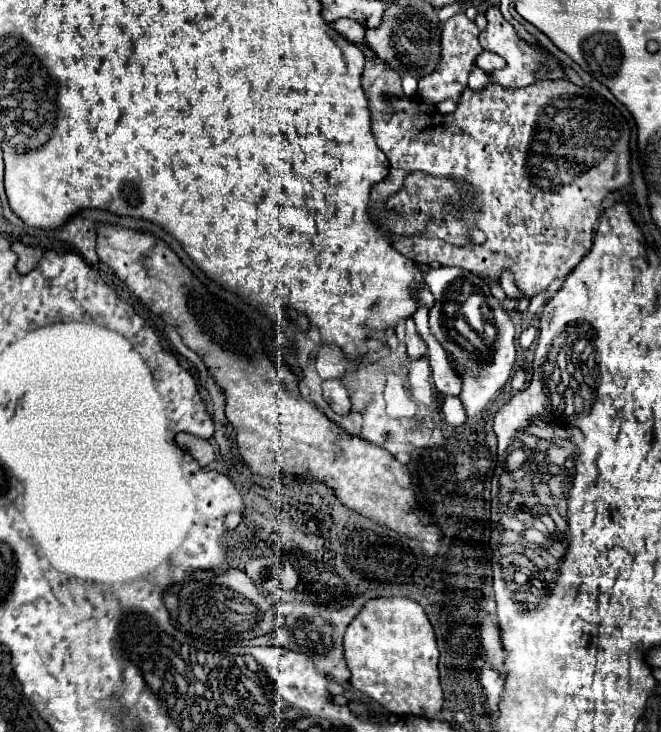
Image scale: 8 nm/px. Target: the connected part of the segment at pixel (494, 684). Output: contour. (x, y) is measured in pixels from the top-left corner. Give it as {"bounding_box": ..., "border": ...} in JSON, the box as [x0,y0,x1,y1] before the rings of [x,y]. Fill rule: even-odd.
{"bounding_box":[481,664,504,711],"border":[[[486,664],[483,667],[483,673],[481,673],[481,683],[483,683],[483,687],[485,687],[489,707],[491,707],[493,711],[498,711],[501,693],[504,687],[504,681],[500,677],[500,672],[493,666]]]}

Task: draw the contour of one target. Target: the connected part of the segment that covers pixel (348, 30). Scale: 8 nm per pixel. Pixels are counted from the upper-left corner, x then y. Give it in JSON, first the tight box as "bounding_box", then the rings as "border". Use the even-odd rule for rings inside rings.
{"bounding_box":[333,19,365,43],"border":[[[339,19],[339,21],[333,23],[333,27],[335,27],[339,33],[343,33],[343,37],[349,39],[351,42],[361,43],[364,40],[365,28],[351,19]]]}

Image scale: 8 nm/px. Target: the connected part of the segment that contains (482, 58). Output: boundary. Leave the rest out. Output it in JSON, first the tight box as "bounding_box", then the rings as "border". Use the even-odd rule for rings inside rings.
{"bounding_box":[477,51,503,73],"border":[[[483,51],[483,53],[477,57],[477,65],[479,65],[485,73],[491,73],[491,69],[503,69],[503,59],[501,59],[501,57],[495,57],[495,53]]]}

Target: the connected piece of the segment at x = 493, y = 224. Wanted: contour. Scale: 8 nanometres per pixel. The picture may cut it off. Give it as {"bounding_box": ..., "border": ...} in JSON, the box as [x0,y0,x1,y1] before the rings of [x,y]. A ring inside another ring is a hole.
{"bounding_box":[367,67,631,297],"border":[[[385,67],[385,71],[369,85],[367,99],[375,141],[387,155],[391,167],[385,181],[379,181],[379,185],[373,185],[371,189],[371,219],[399,253],[419,265],[431,265],[435,261],[441,265],[455,265],[495,283],[499,283],[501,273],[509,269],[521,291],[527,297],[533,297],[545,291],[555,279],[565,277],[589,253],[593,245],[593,229],[601,213],[601,201],[607,193],[631,183],[631,127],[627,119],[605,97],[587,85],[577,87],[567,77],[535,81],[535,85],[527,85],[527,89],[503,89],[501,85],[491,85],[489,77],[485,89],[473,91],[467,87],[463,91],[455,113],[441,115],[439,111],[418,111],[420,101],[417,105],[415,97],[403,95],[399,73]],[[417,169],[457,177],[477,187],[477,203],[481,209],[477,227],[487,235],[485,243],[459,247],[447,245],[437,237],[397,235],[387,229],[381,215],[389,213],[393,219],[403,217],[403,213],[387,209],[387,201],[403,187],[405,177]]]}

